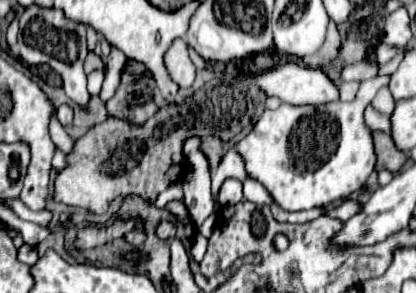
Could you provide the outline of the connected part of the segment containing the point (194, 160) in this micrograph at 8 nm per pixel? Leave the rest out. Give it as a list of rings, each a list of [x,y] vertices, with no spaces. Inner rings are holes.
[[[189,139],[183,145],[187,155],[187,177],[183,183],[183,203],[189,211],[191,223],[195,229],[203,225],[203,221],[215,213],[215,197],[211,193],[211,179],[209,179],[209,163],[207,157],[199,151],[199,139]]]

